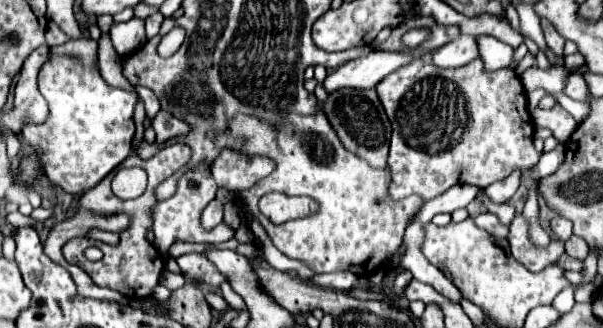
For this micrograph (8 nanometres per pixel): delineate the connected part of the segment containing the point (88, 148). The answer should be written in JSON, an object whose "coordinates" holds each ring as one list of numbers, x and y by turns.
{"coordinates":[[91,38,71,40,53,47,51,53,53,57,39,73,39,91,47,99,51,113,41,125,25,125,21,137,39,151,43,173,53,185,65,193,81,195,131,155,133,107,139,97,105,83,93,67,98,60,98,43]]}

